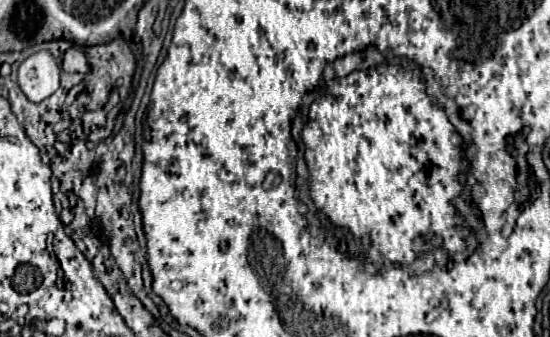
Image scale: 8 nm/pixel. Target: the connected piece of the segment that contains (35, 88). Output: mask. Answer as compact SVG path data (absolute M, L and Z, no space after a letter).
M40 50L20 64L18 84L26 98L38 104L60 88L60 66L48 50Z

